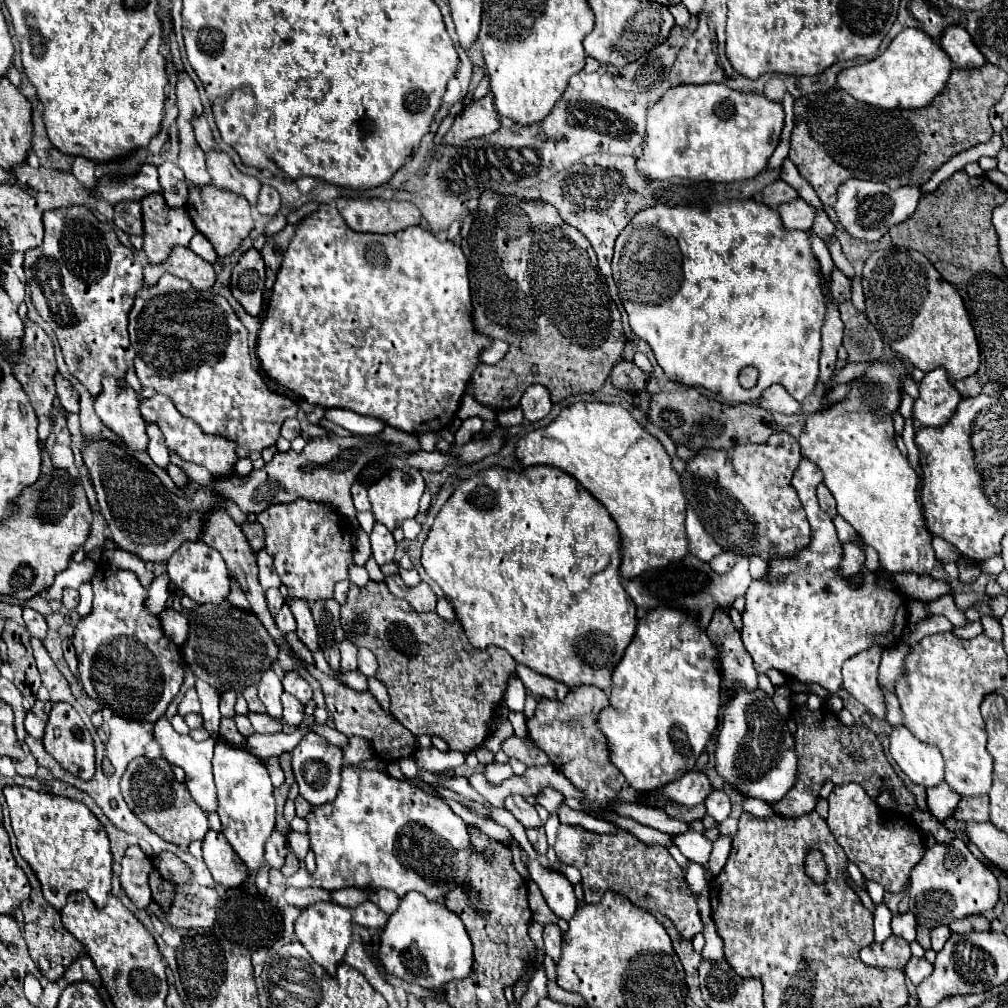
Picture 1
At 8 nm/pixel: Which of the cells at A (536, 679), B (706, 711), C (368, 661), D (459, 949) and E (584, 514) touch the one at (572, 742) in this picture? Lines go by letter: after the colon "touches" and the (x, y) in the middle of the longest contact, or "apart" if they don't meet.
A: touches (554, 698)
B: touches (608, 752)
C: apart
D: apart
E: touches (588, 684)

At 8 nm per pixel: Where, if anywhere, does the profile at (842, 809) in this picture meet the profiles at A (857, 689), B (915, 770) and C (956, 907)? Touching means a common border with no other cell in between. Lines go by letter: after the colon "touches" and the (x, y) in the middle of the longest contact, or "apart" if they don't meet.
A: apart
B: apart
C: touches (916, 864)

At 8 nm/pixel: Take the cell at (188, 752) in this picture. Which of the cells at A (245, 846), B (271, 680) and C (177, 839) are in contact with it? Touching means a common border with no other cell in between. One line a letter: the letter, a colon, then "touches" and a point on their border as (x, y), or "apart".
A: touches (213, 776)
B: apart
C: touches (194, 800)

